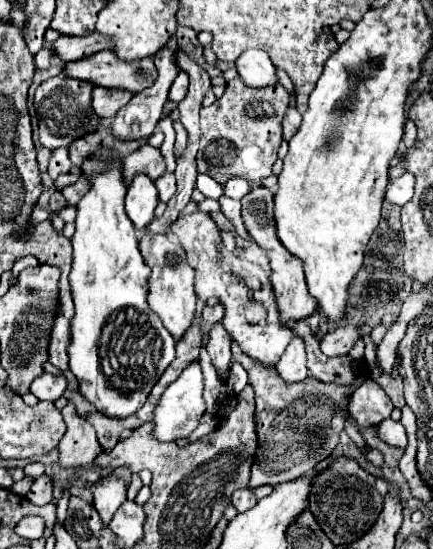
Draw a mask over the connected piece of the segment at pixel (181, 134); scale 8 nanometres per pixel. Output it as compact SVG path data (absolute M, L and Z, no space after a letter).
M174 119L174 131L176 131L176 155L180 155L182 149L186 147L188 137L186 137L186 129L184 129L184 125L182 125L178 119Z

